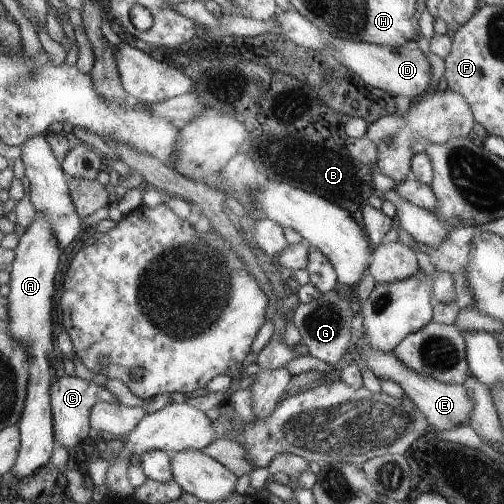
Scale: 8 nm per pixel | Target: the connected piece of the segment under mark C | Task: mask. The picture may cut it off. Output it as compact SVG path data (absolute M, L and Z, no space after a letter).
M61 376L52 386L52 411L56 440L65 448L72 449L79 444L93 441L94 430L91 424L93 406L99 403L115 404L117 398L107 388L93 381L74 376Z

